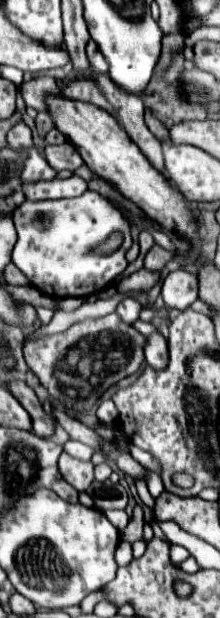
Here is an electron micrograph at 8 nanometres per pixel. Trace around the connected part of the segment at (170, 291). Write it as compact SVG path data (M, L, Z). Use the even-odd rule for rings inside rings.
M179 268L175 272L169 272L167 278L163 280L161 296L163 296L167 308L185 310L197 300L197 292L199 292L197 274L191 274L187 270Z

